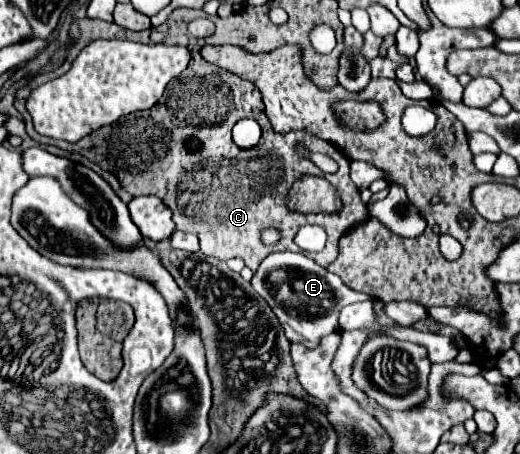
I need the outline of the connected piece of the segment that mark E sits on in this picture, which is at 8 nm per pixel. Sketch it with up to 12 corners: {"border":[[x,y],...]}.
{"border":[[303,253],[267,255],[251,285],[287,339],[315,349],[369,299]]}

